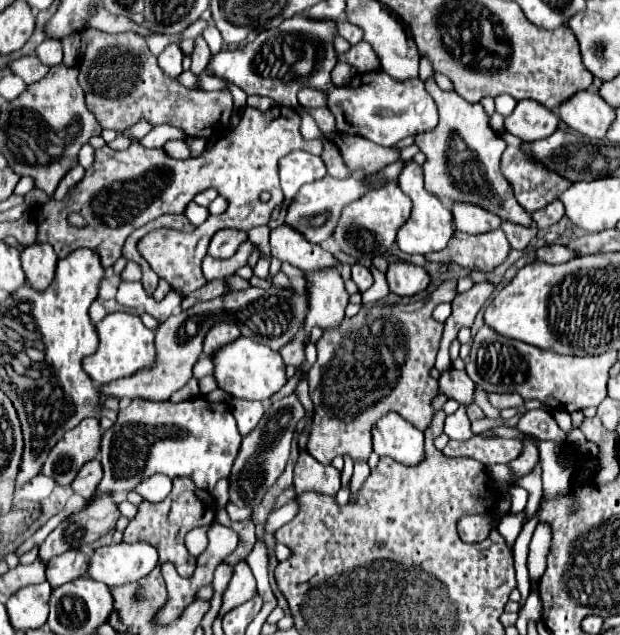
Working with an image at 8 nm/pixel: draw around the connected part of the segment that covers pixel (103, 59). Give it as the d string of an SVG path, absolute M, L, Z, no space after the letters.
M87 28L81 34L79 84L85 92L85 104L101 128L117 132L131 128L139 120L149 120L153 126L177 126L187 136L211 138L221 126L229 124L233 112L233 96L227 88L201 92L181 86L159 68L157 56L149 52L145 38L135 32L107 34Z

